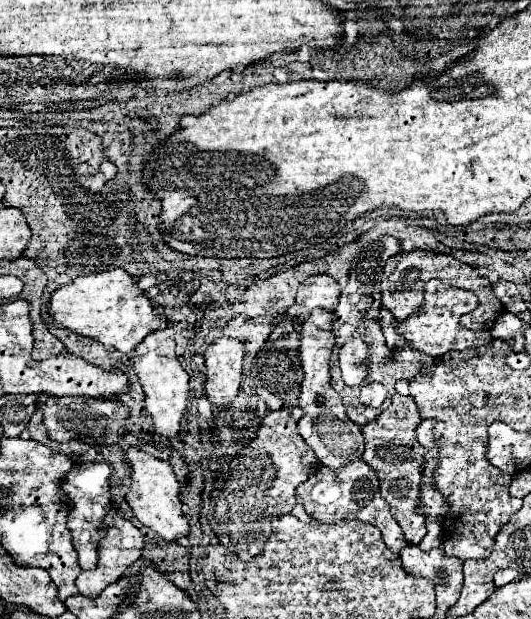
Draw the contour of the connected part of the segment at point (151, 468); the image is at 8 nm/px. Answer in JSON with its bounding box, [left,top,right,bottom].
[126,449,188,543]

